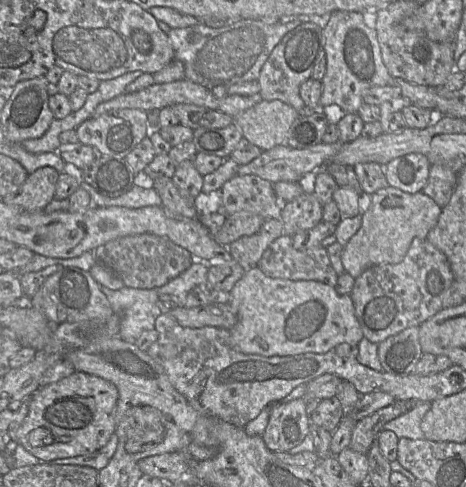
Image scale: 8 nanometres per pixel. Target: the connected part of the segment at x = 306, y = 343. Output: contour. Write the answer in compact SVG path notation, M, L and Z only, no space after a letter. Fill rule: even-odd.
M257 266L245 271L234 285L230 305L236 310L237 323L231 328L231 345L244 354L262 356L293 356L304 353L323 354L342 343L357 345L364 337L355 316L350 294L339 295L334 287L312 280L287 280L272 278Z

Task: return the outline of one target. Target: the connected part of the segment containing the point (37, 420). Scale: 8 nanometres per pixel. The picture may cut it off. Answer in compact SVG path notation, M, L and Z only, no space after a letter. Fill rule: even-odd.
M75 371L58 382L40 387L31 397L28 414L16 432L17 444L42 461L76 457L91 454L104 447L115 434L115 412L118 401L118 389L111 382L85 372ZM36 428L48 428L54 436L54 442L48 446L34 447L28 441L28 435Z

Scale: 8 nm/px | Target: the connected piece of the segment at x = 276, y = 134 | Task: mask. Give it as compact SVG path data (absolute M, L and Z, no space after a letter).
M262 100L233 121L242 136L264 152L285 145L291 126L300 116L293 107L279 100Z

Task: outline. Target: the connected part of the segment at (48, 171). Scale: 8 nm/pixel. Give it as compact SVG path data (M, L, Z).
M52 167L38 168L27 176L22 186L15 193L3 197L2 201L25 211L43 211L46 205L54 199L58 177L59 173Z

